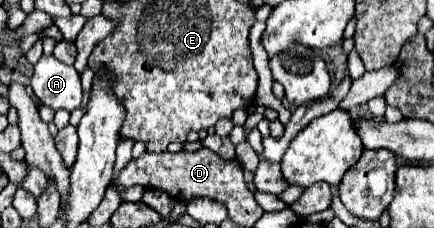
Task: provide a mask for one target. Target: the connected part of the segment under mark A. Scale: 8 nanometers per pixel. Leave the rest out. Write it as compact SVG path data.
M42 56L34 64L32 90L36 98L52 110L74 110L82 104L82 82L74 66L62 64L54 56Z

